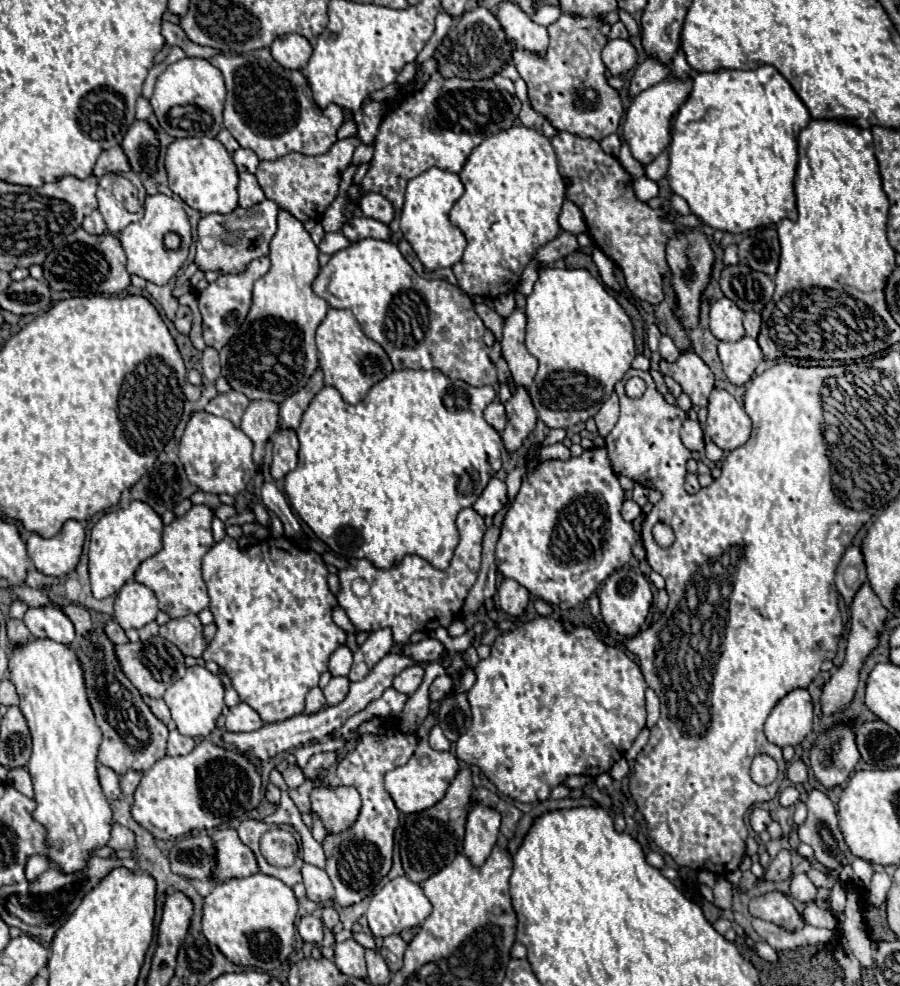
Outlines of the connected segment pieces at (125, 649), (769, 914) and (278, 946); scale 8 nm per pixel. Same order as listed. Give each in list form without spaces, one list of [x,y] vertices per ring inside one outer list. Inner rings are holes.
[[[152,636],[146,642],[136,642],[136,644],[128,642],[128,644],[122,644],[122,646],[116,646],[116,654],[120,656],[124,674],[132,680],[132,684],[142,694],[146,694],[150,698],[162,698],[166,688],[172,686],[176,680],[180,680],[186,672],[182,652],[172,642],[166,644],[166,640],[160,638],[160,636]]]
[[[768,892],[758,898],[752,898],[748,902],[748,910],[752,916],[764,918],[784,930],[800,930],[804,928],[804,920],[794,908],[794,904],[788,900],[784,892]]]
[[[256,874],[248,878],[232,878],[222,884],[216,884],[214,890],[204,898],[204,916],[202,916],[202,934],[210,944],[216,944],[220,952],[238,966],[252,966],[262,970],[278,968],[294,950],[296,926],[294,920],[298,916],[298,900],[284,882],[278,878]]]

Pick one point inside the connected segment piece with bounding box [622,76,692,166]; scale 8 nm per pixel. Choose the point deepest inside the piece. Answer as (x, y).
(646, 132)

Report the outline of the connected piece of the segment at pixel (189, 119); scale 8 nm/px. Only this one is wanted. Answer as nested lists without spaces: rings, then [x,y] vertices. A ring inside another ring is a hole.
[[[182,58],[170,64],[156,80],[154,96],[150,98],[152,110],[162,130],[174,138],[208,136],[216,138],[222,128],[222,110],[226,100],[226,86],[222,72],[204,58]]]

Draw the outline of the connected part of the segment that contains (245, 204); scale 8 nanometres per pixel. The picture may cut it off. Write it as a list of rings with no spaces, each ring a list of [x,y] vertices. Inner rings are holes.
[[[242,172],[240,180],[238,180],[238,194],[240,194],[240,206],[242,208],[250,208],[252,204],[258,204],[260,200],[264,200],[264,192],[256,180],[254,174],[250,172]]]

